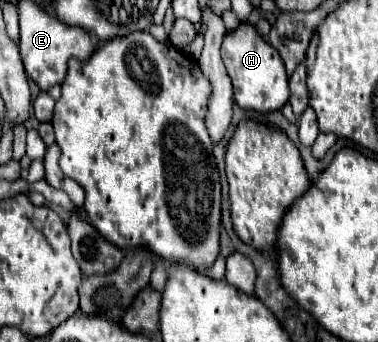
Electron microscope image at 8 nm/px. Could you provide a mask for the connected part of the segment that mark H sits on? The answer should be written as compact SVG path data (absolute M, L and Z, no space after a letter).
M240 23L238 29L226 33L226 39L222 43L222 61L232 79L234 99L242 109L268 113L280 109L288 101L290 91L284 63L278 51L274 51L274 47L262 39L252 23Z

